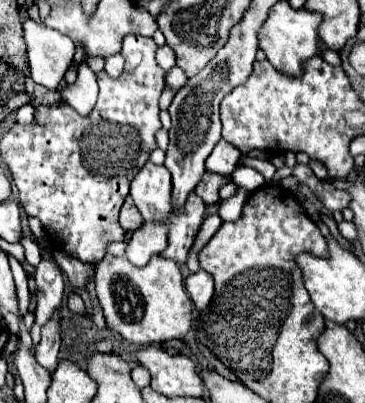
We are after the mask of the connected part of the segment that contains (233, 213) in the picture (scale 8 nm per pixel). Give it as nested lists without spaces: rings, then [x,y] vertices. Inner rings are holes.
[[[238,189],[238,193],[226,201],[220,201],[220,209],[218,209],[218,215],[222,221],[236,221],[240,217],[240,211],[242,211],[242,205],[246,201],[248,193],[246,189]]]

